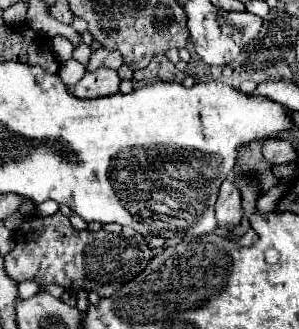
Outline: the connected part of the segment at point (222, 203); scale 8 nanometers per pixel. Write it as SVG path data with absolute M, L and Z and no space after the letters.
M225 180L221 184L219 190L219 198L215 204L215 212L217 212L217 220L221 228L231 230L233 226L239 224L243 212L241 212L241 194L239 188L235 186L233 180Z

